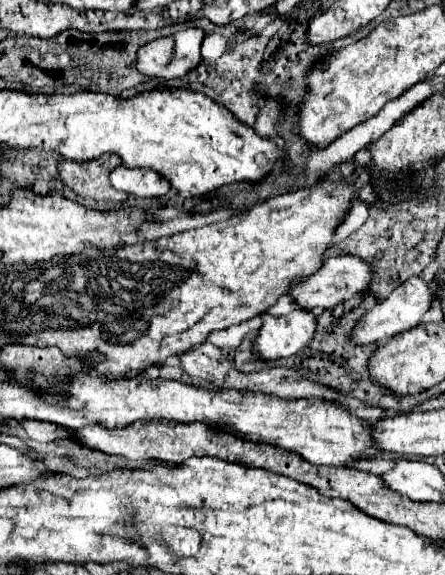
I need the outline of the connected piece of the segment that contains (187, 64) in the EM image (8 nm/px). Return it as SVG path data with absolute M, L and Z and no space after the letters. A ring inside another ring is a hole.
M186 28L172 36L156 38L138 50L138 70L150 78L180 78L202 62L202 28Z

